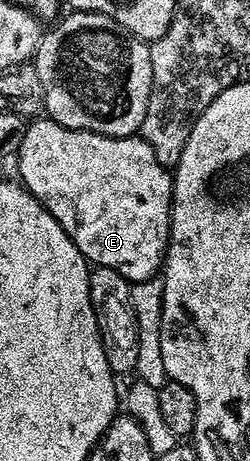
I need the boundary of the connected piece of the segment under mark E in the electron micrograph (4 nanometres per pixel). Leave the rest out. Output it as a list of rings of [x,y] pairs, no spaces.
[[[38,117],[27,126],[24,141],[20,141],[16,162],[18,162],[19,175],[17,178],[20,180],[21,186],[25,187],[41,203],[44,210],[52,213],[52,217],[56,217],[56,221],[62,226],[64,233],[68,233],[68,237],[74,242],[78,252],[94,267],[116,269],[116,273],[129,279],[131,284],[139,283],[145,279],[153,279],[163,270],[166,253],[170,246],[170,201],[174,197],[174,180],[168,168],[160,165],[160,161],[156,161],[156,153],[152,153],[152,149],[142,138],[113,139],[91,131],[68,129],[49,117]]]

